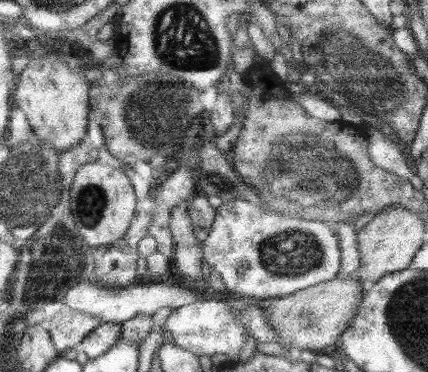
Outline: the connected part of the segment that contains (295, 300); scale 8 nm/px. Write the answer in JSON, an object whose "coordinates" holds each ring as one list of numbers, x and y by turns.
{"coordinates":[[357,274,353,276,335,276,327,282,299,290,294,294,278,299,268,300,262,304,267,323,275,331,275,342,287,350,299,349,321,351,343,334,349,320,353,318,357,304,361,302,363,289,358,282]]}

